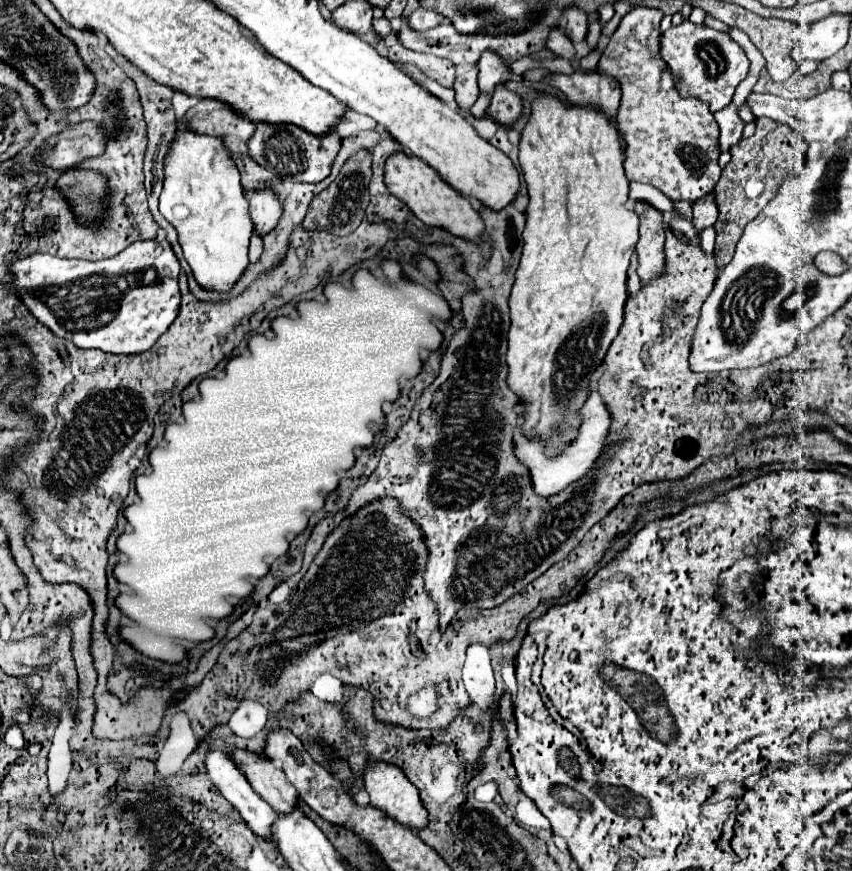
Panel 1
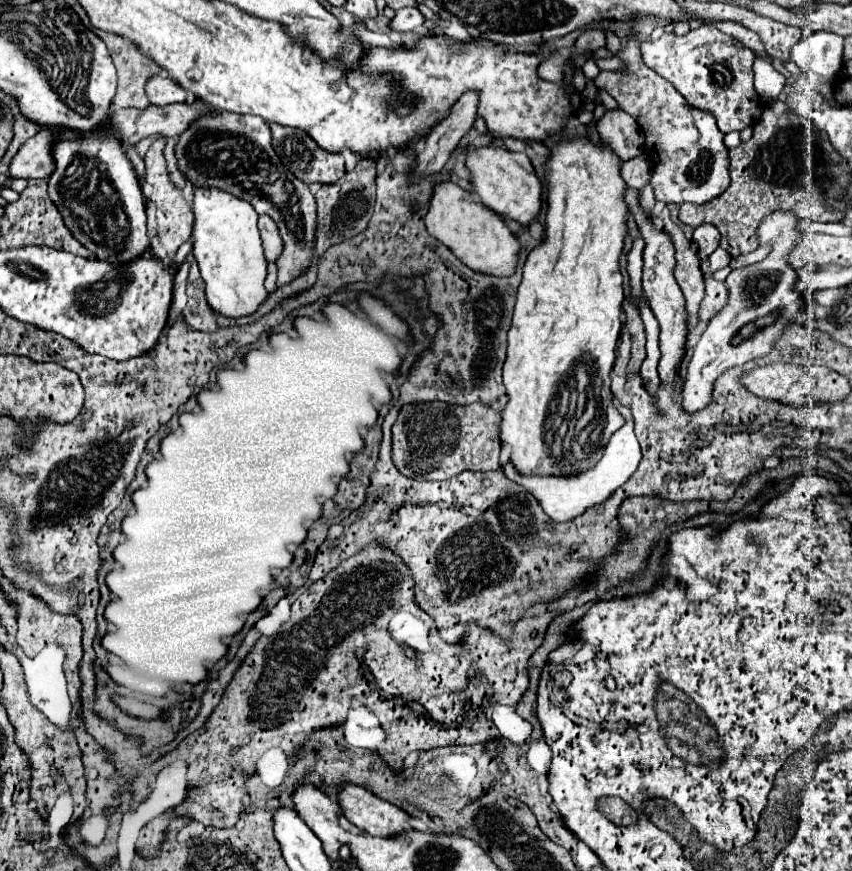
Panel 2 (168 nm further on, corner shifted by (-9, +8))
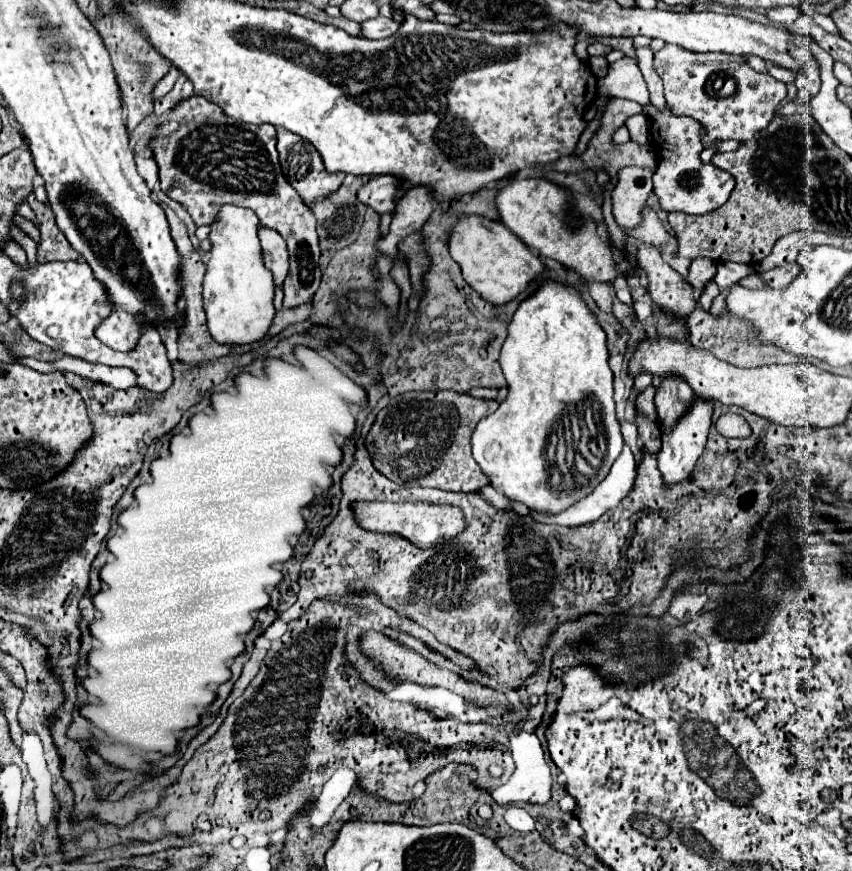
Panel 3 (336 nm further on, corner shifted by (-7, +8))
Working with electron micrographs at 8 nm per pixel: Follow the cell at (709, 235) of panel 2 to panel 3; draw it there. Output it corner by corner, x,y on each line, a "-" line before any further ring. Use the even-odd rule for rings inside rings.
696,259
696,261
692,261
690,273
688,273
688,283
702,293
706,283
716,275
717,264
712,259

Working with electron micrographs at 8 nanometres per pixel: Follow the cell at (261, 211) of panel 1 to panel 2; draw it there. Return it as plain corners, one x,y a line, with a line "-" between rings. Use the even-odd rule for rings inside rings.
260,215
260,219
258,219
258,229
260,229
260,235
262,235
266,259
268,259
268,261
276,261
276,257
278,257
280,251
282,251
282,237
280,237
280,233
278,233
278,227
276,227
274,219
272,219
272,217
266,217
266,215

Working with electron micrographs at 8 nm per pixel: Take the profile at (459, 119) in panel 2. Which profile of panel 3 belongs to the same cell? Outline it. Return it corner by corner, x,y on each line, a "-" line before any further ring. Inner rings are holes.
392,175
374,177
358,189
358,201
372,207
376,213
392,213
394,211
394,193
398,189
398,181

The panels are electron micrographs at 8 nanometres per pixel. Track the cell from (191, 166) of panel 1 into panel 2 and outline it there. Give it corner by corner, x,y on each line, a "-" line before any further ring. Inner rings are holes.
194,187
194,257
206,283
206,299
212,311
226,317
244,317
266,299
266,257
258,233
258,213
254,207
218,187

